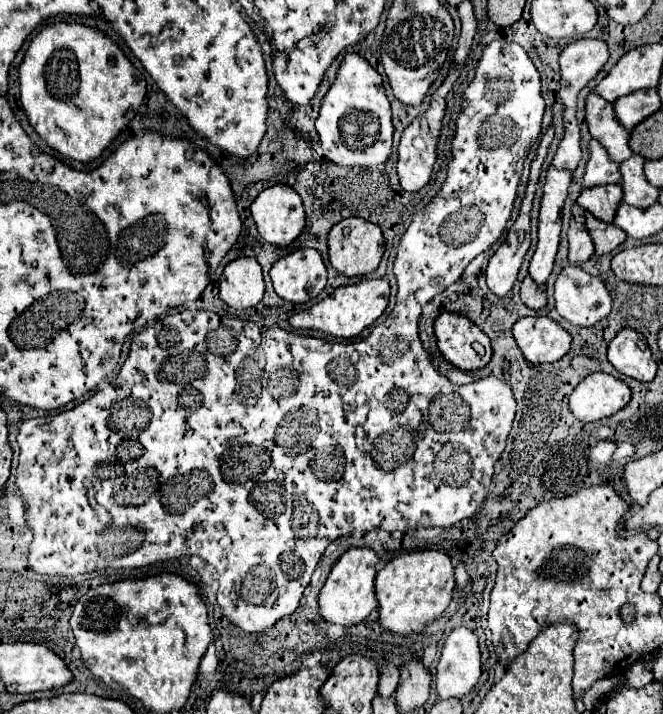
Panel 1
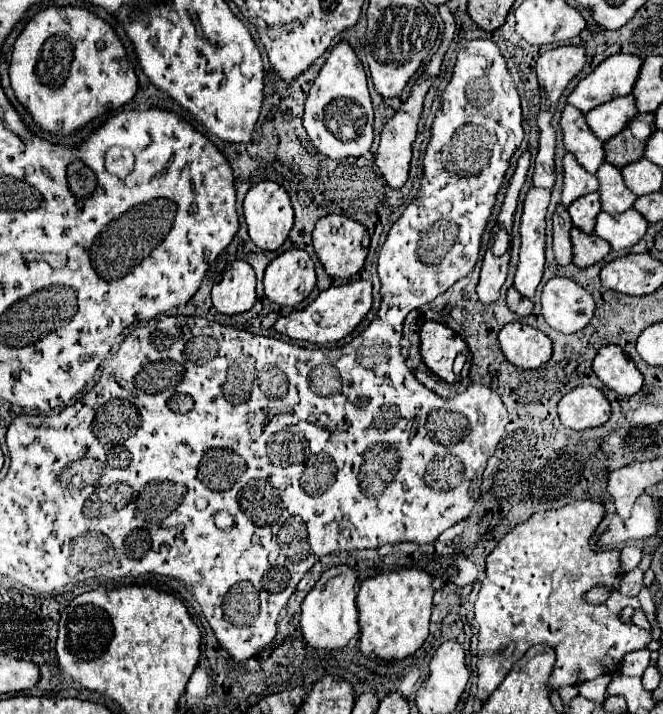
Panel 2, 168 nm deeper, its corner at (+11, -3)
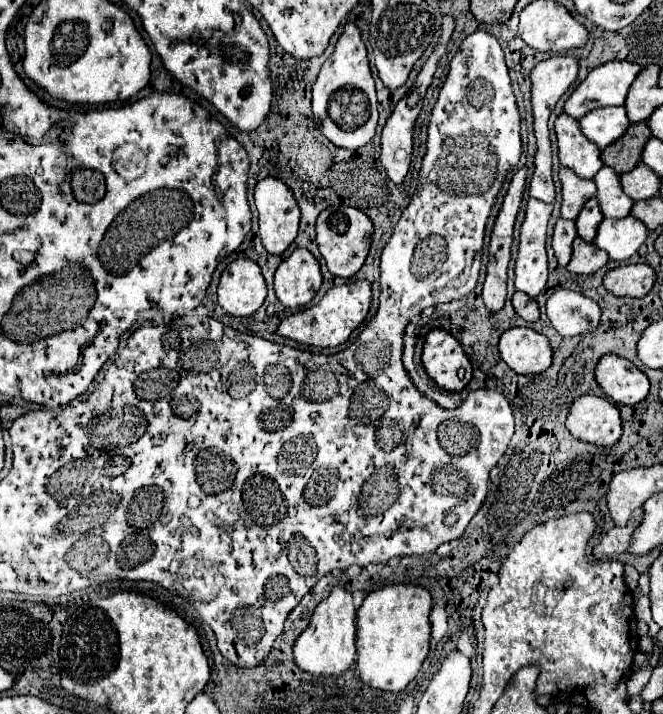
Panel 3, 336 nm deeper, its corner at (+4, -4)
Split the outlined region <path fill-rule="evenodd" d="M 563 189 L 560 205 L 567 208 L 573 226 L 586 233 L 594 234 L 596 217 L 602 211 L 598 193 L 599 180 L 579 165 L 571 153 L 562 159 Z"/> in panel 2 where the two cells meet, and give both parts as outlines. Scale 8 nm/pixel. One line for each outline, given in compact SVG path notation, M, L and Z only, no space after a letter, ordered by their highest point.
M565 153L562 164L563 189L560 195L560 205L568 208L573 201L576 201L582 195L598 191L599 180L597 180L597 177L585 171L571 153Z
M598 191L582 195L567 208L573 226L581 230L581 232L586 233L586 235L594 234L596 217L601 211Z

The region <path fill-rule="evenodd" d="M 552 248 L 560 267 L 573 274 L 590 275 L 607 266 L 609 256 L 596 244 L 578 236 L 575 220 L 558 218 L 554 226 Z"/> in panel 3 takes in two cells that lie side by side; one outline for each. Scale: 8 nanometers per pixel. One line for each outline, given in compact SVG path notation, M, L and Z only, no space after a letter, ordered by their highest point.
M558 218L554 226L552 236L552 248L560 267L568 266L573 253L573 242L577 238L575 220Z
M577 236L573 242L572 258L566 269L573 274L590 275L607 266L608 262L609 256L605 250Z

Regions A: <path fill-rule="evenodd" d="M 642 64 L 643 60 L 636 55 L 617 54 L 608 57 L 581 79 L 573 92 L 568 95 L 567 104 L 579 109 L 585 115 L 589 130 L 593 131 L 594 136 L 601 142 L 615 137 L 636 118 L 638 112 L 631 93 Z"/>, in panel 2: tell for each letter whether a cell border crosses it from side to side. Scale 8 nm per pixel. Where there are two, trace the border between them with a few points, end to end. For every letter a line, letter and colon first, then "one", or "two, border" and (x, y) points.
A: two, border (630, 94), (607, 100), (584, 114)

